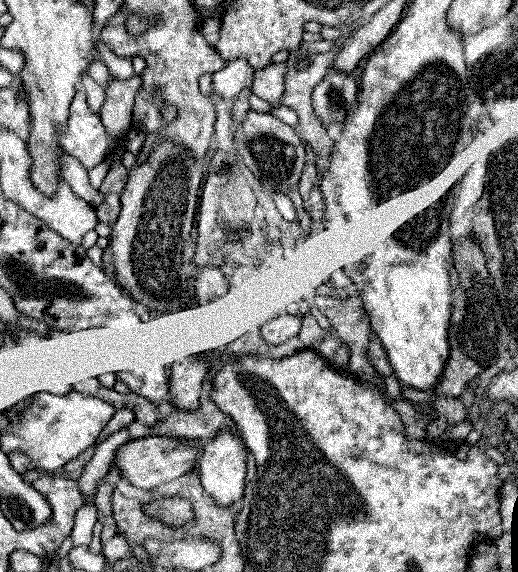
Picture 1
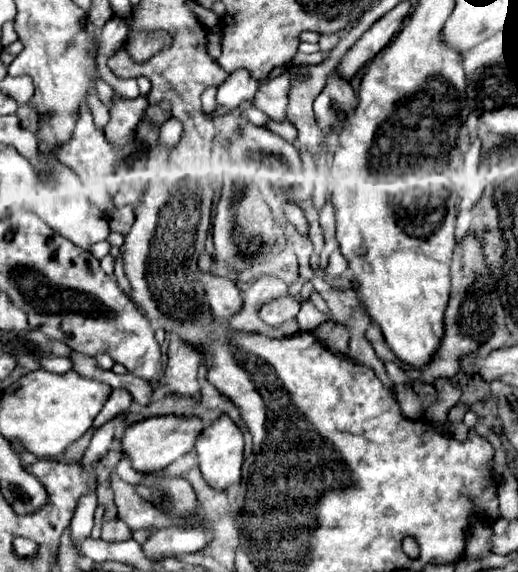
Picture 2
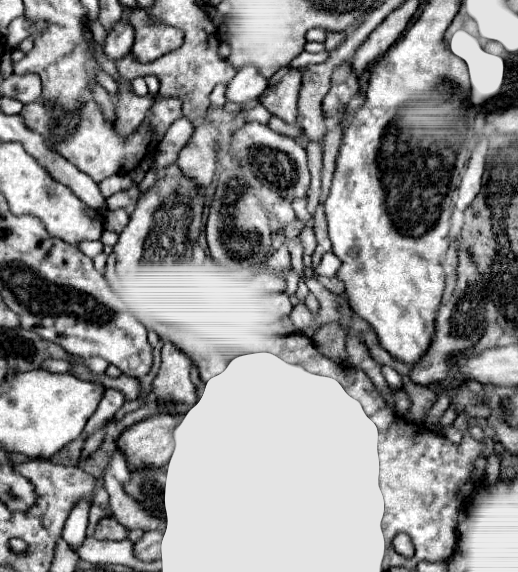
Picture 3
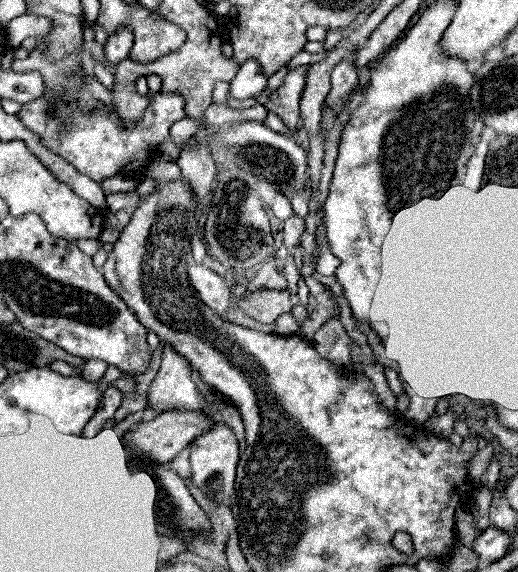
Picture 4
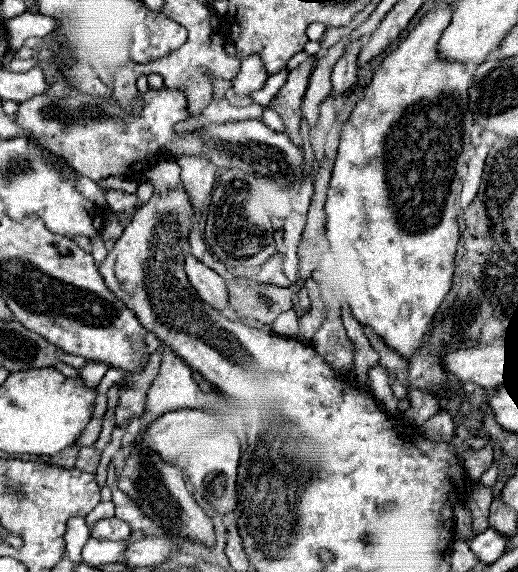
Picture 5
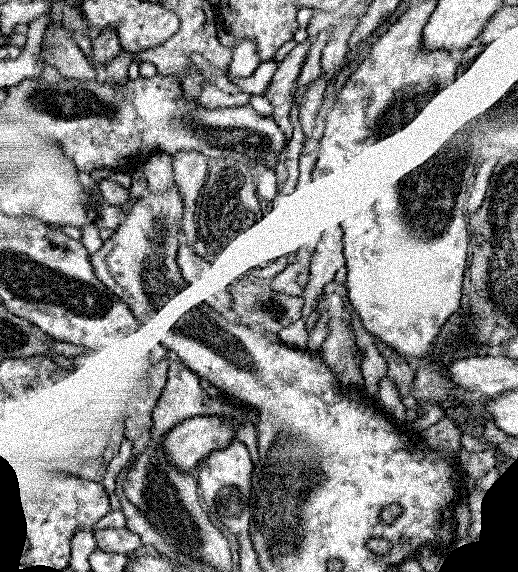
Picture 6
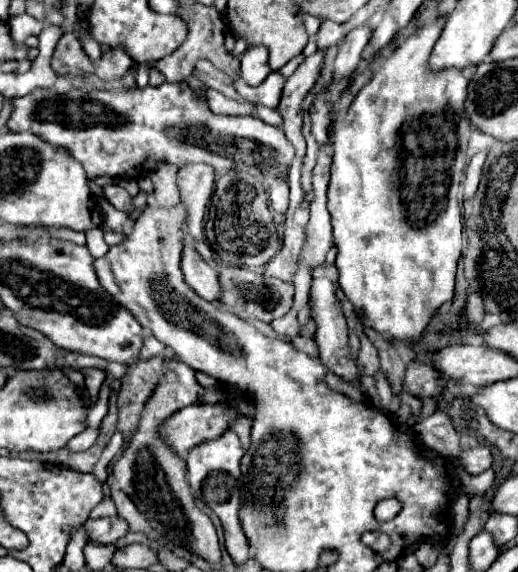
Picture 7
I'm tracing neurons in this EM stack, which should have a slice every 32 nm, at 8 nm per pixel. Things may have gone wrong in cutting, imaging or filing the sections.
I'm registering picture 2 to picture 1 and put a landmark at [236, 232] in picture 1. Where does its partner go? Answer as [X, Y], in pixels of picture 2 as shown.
[252, 248]

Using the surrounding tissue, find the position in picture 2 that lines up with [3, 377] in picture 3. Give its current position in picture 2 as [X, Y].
[10, 376]

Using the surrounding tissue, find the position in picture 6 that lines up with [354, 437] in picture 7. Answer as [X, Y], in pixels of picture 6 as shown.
[360, 445]

